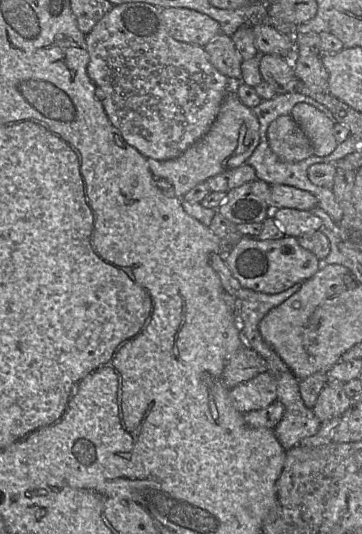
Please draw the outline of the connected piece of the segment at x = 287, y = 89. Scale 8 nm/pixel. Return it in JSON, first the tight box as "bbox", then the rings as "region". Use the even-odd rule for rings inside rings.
{"bbox":[260,54,300,95],"region":[[[272,54],[260,55],[260,74],[263,82],[271,85],[277,95],[295,92],[300,83],[291,58]]]}

